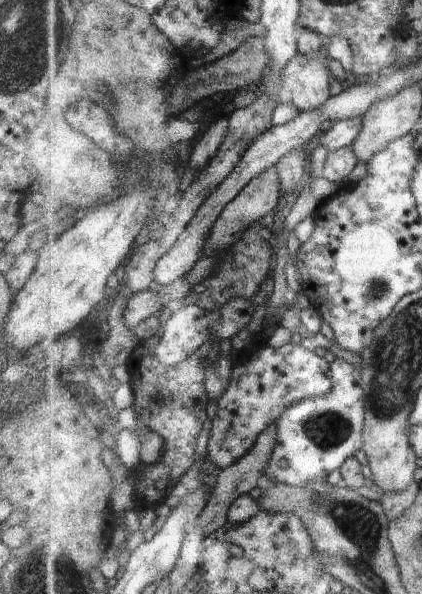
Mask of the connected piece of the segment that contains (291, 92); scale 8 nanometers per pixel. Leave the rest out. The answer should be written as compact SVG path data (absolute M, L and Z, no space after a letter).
M301 52L294 57L283 72L283 87L279 92L279 104L294 104L301 112L306 113L322 109L322 112L327 114L327 110L323 106L333 97L332 82L334 78L324 64L326 58L328 55L325 52L313 59L305 57Z

